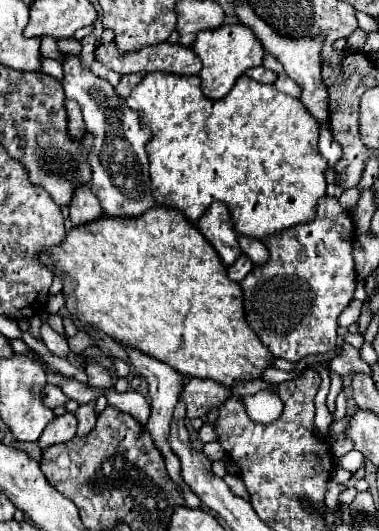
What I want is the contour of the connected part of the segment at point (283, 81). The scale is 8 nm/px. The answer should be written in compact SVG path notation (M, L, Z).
M278 74L278 80L274 82L274 86L280 90L280 92L284 92L284 94L288 94L288 96L294 96L294 98L298 98L300 96L300 86L288 76L288 74Z

